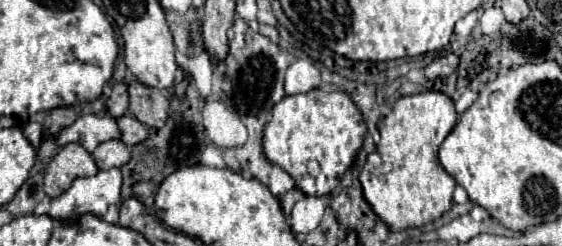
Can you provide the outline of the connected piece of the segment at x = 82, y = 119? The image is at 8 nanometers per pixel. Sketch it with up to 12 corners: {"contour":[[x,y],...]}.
{"contour":[[81,114],[61,130],[57,144],[81,144],[89,154],[97,144],[119,140],[117,120]]}

